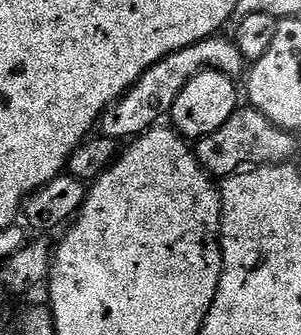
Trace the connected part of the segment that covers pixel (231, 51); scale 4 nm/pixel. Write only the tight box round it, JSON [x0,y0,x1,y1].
[101,37,248,140]

